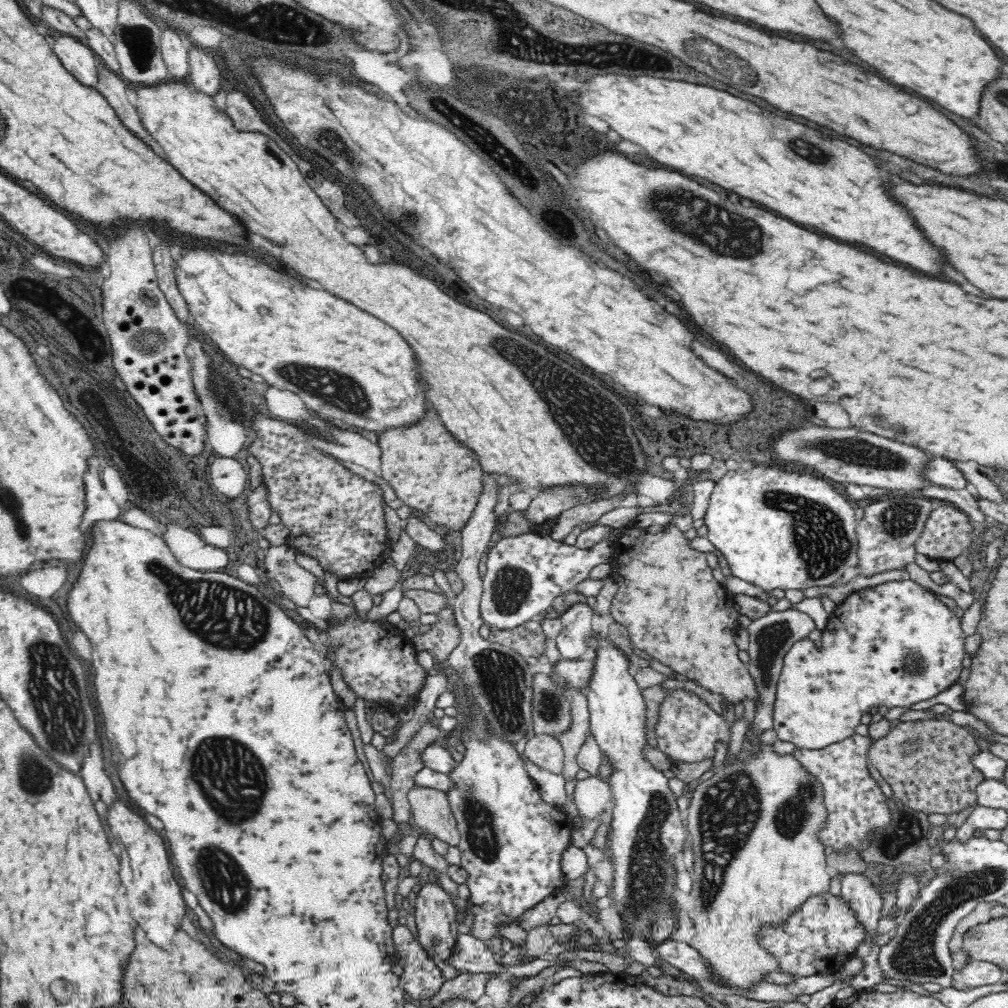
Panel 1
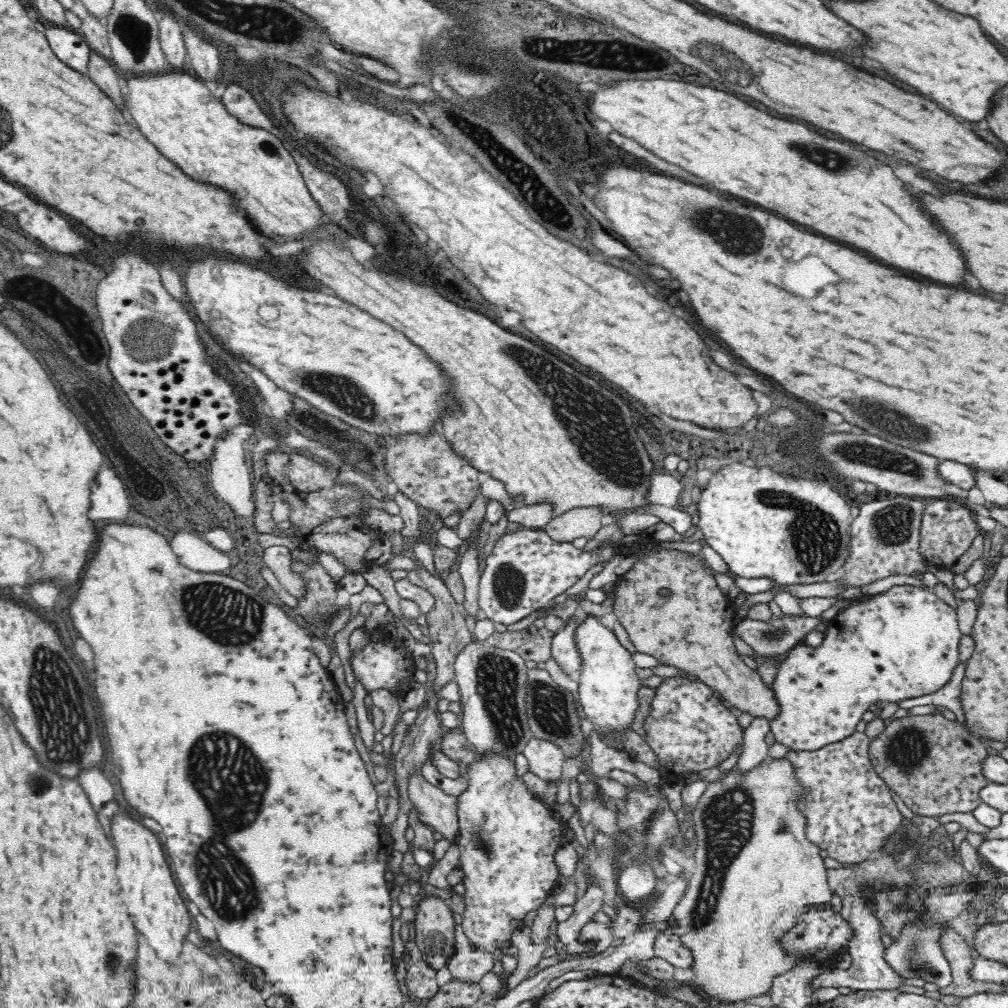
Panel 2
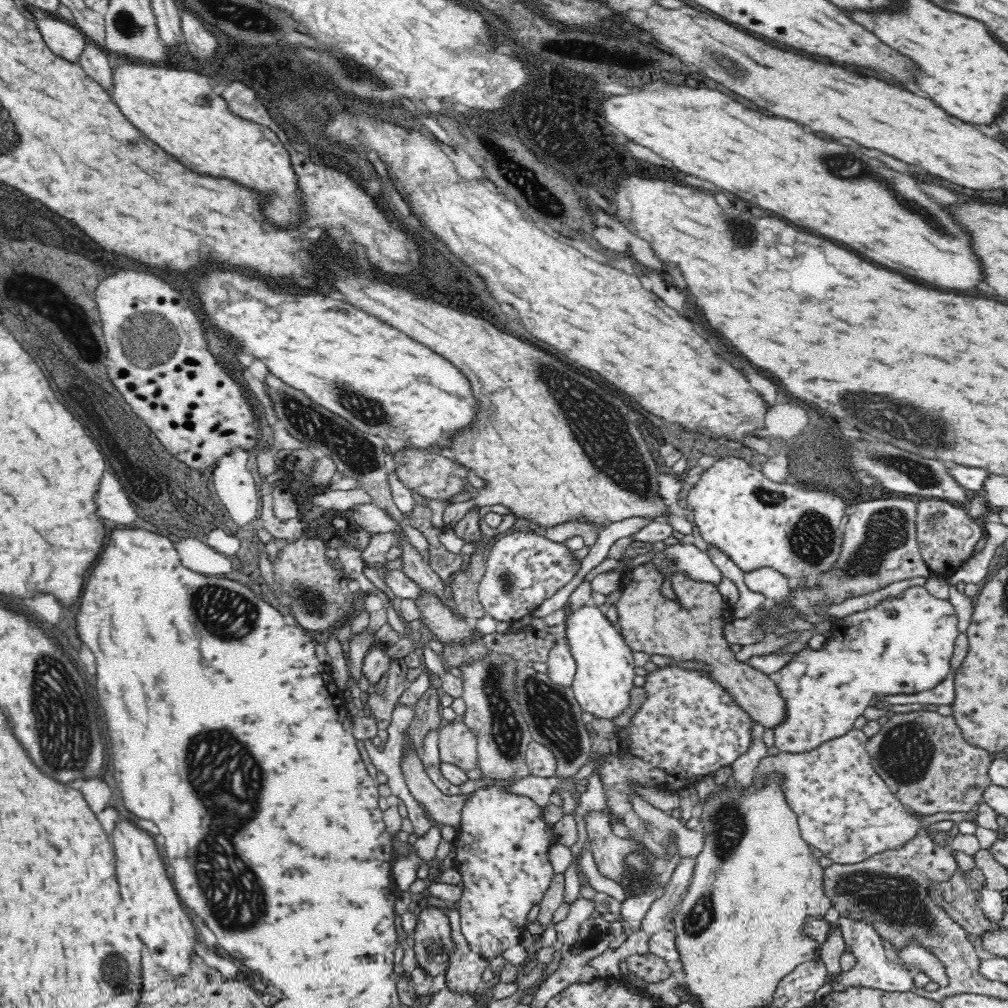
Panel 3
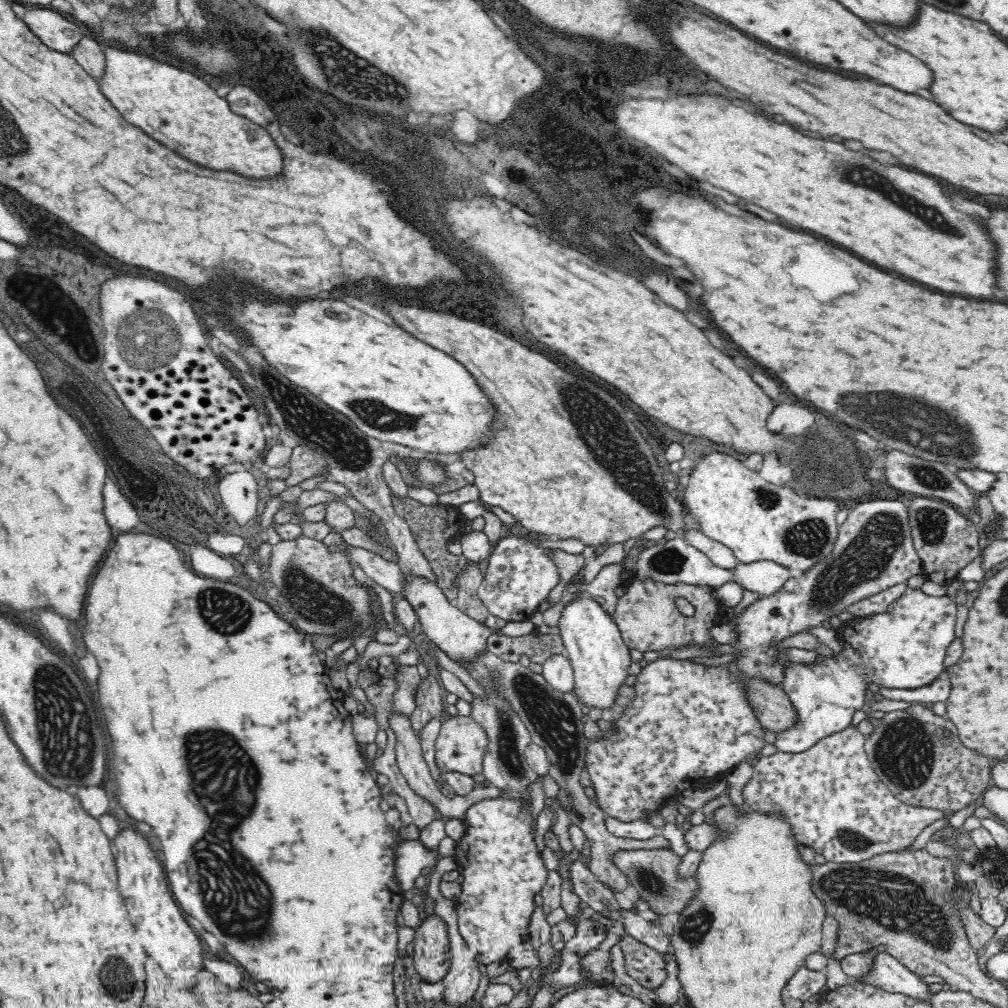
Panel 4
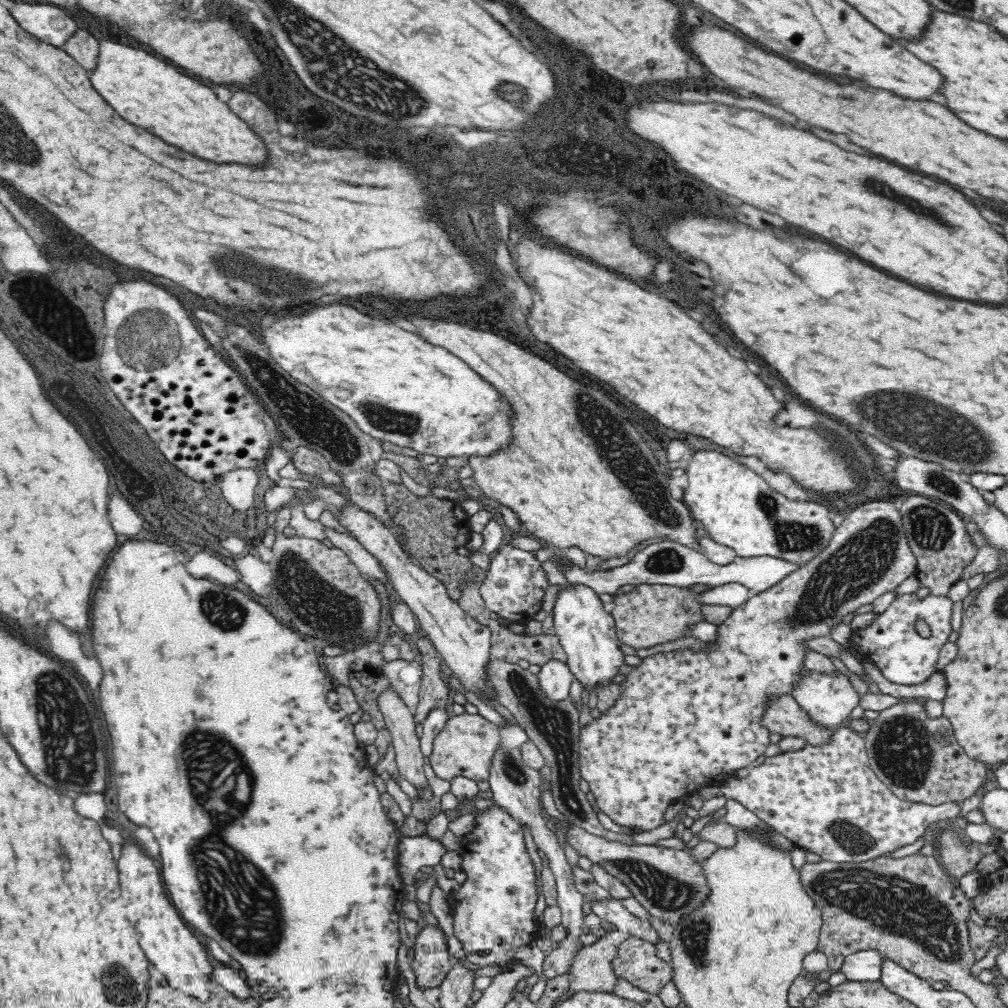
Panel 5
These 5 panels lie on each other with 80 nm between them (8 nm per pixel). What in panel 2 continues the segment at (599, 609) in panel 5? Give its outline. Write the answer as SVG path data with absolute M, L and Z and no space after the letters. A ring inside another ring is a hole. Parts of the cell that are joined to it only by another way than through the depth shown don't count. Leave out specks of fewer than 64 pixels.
M587 614L586 622L576 632L578 649L582 653L582 667L578 680L580 703L587 715L587 726L596 730L596 734L604 740L612 750L624 752L626 750L626 732L634 728L640 710L639 690L642 688L640 679L634 669L636 665L632 654L624 648L616 638L614 632L607 629L596 617Z

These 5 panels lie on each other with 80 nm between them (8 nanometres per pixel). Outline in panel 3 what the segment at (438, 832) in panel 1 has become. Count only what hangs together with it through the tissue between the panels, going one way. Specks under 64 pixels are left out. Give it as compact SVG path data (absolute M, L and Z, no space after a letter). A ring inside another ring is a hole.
M409 749L403 750L400 766L406 787L412 798L426 811L434 826L458 829L465 796L447 796L428 778L421 757Z

